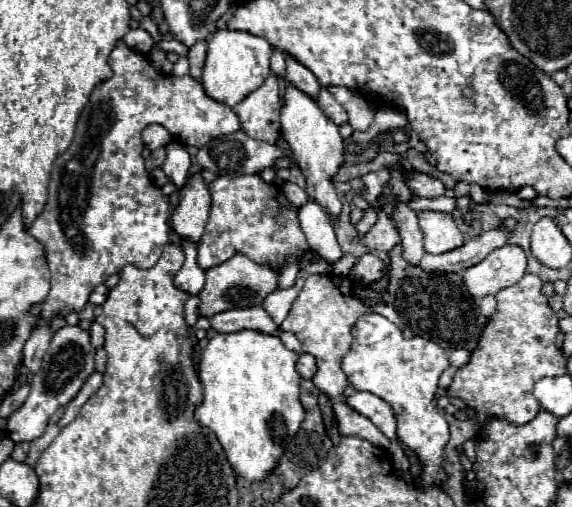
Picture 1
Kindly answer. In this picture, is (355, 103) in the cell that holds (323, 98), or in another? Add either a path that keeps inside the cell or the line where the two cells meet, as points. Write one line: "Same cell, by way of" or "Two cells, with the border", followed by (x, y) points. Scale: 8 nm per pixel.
Two cells, with the border (325, 86), (332, 93), (334, 99), (341, 103), (348, 112), (348, 123)

